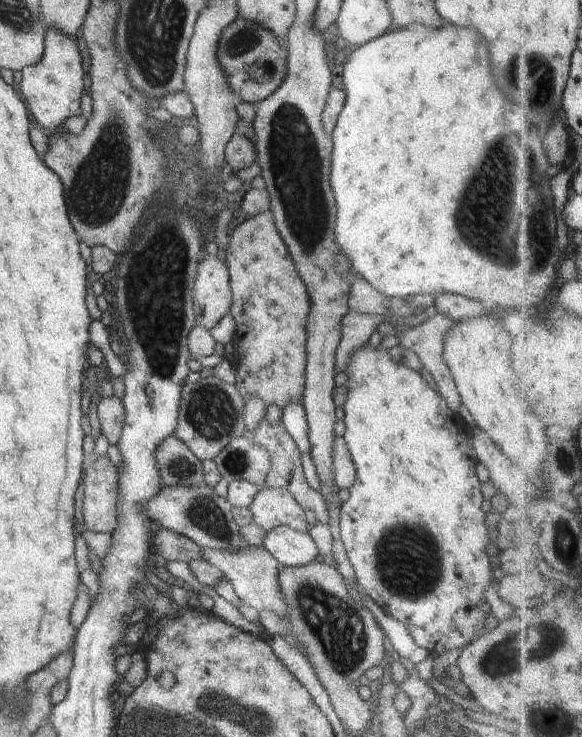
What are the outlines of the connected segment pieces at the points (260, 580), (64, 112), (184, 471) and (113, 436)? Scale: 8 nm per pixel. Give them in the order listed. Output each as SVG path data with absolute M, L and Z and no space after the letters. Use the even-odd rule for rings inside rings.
M249 545L236 552L212 550L202 548L203 560L214 565L232 583L236 596L245 604L253 606L256 610L274 610L276 614L284 614L286 604L280 598L280 584L278 584L279 562L262 546Z
M47 26L44 52L40 62L21 70L22 81L19 83L20 90L18 92L24 98L24 102L28 104L30 114L47 132L61 130L68 118L82 115L80 98L85 93L84 70L78 51L74 36L68 36L52 26Z
M176 435L166 436L152 454L160 468L160 478L164 486L188 488L205 484L202 461Z
M102 397L98 404L97 415L102 434L108 438L110 445L118 446L126 418L122 400L118 397Z

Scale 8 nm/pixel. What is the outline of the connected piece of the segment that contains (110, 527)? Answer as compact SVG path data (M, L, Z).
M98 456L92 460L83 477L82 513L85 529L90 532L112 532L116 528L118 474L112 460Z

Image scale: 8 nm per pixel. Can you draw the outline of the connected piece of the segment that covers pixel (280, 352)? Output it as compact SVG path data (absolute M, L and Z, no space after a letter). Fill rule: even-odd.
M263 212L247 218L239 224L228 238L226 246L226 268L229 270L232 304L230 316L236 324L233 343L238 348L238 355L230 359L237 370L236 388L247 402L251 397L258 397L265 406L278 406L284 410L288 402L302 404L305 387L306 368L306 322L310 314L310 297L307 286L300 278L288 247L278 234L272 212Z

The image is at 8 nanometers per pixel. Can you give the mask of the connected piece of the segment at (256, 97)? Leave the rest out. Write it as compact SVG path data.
M242 18L233 20L222 30L216 58L226 74L228 86L240 101L255 105L268 98L282 84L286 76L288 51L285 44L260 24L246 22Z

